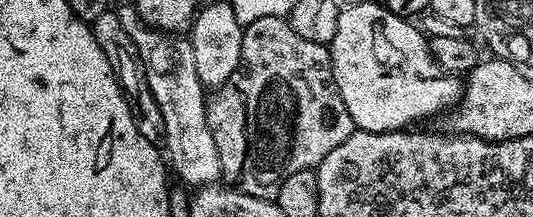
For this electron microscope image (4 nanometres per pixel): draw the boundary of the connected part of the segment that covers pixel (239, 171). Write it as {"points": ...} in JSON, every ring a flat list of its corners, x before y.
{"points":[[283,16,259,18,244,25,241,34,241,66,235,74,208,97,205,117,217,143,222,177,237,180,236,187,255,198,273,200,279,186,299,170,316,169,318,164,339,146,355,125,333,77,329,49,319,42,299,38]]}

